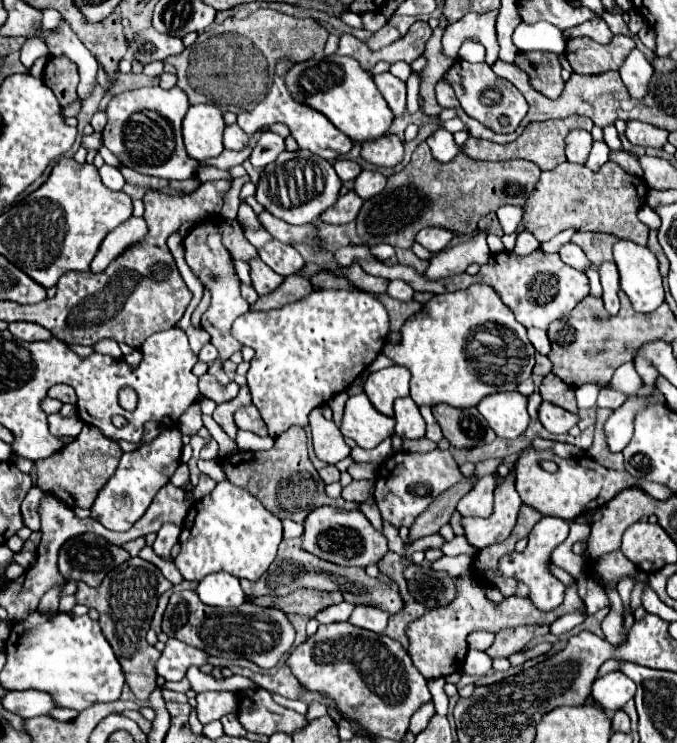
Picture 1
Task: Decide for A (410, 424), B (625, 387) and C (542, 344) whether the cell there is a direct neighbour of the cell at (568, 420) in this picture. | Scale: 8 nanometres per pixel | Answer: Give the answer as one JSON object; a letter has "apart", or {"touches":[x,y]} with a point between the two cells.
{"A":"apart","B":"apart","C":"apart"}

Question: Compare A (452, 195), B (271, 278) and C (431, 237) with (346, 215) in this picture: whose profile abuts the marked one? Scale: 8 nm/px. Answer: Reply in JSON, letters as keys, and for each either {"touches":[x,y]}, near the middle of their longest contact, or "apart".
{"A":{"touches":[359,211]},"B":"apart","C":"apart"}

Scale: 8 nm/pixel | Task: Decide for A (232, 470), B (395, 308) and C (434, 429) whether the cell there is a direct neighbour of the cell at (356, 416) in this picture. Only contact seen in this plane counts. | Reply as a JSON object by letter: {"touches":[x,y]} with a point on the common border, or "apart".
{"A":"apart","B":"apart","C":"apart"}

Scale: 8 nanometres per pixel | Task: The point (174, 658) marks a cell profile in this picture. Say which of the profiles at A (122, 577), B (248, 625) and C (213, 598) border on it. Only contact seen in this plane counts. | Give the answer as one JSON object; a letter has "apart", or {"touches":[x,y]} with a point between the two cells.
{"A":{"touches":[155,664]},"B":{"touches":[189,645]},"C":"apart"}

